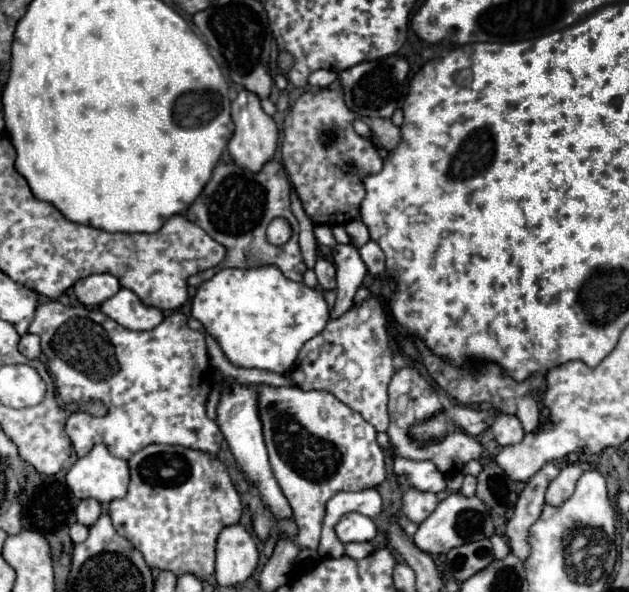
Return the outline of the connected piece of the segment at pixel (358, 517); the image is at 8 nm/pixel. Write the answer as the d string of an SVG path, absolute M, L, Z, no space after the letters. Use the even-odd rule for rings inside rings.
M346 513L336 525L336 535L342 543L372 541L376 537L376 525L362 513Z

